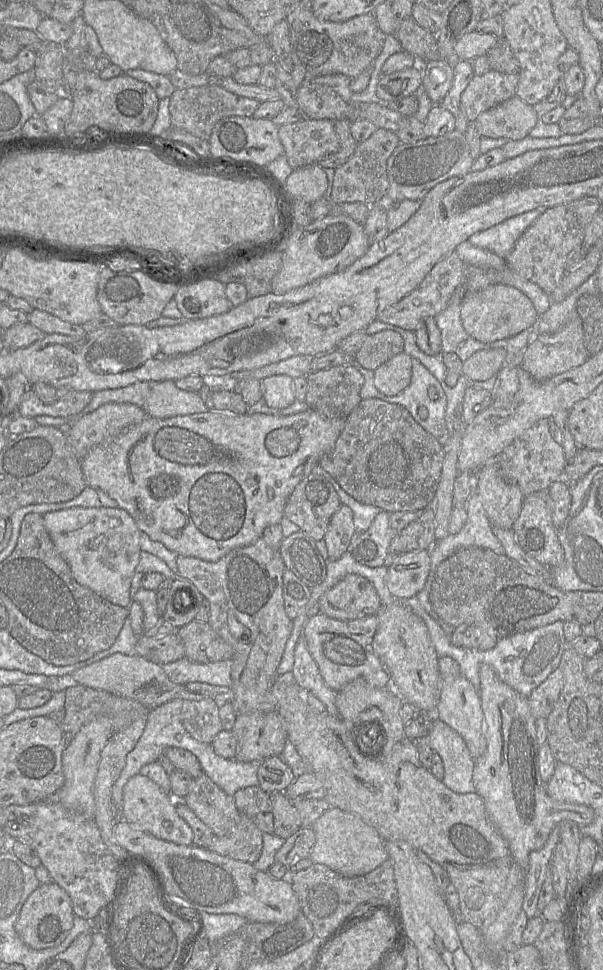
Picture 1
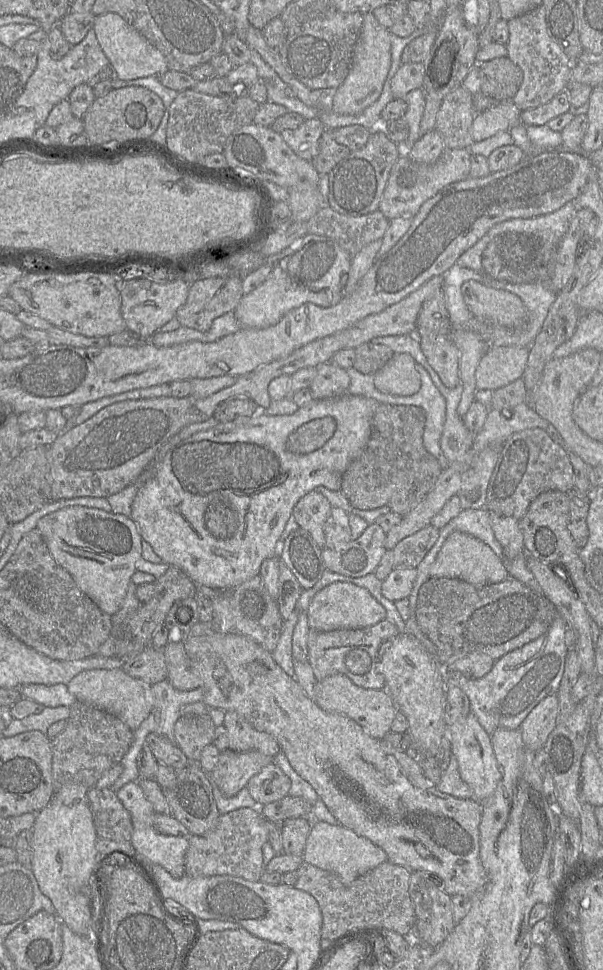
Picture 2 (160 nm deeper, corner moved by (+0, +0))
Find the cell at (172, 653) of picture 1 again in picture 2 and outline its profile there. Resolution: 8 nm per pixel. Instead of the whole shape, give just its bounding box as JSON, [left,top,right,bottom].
[122,645,167,685]

